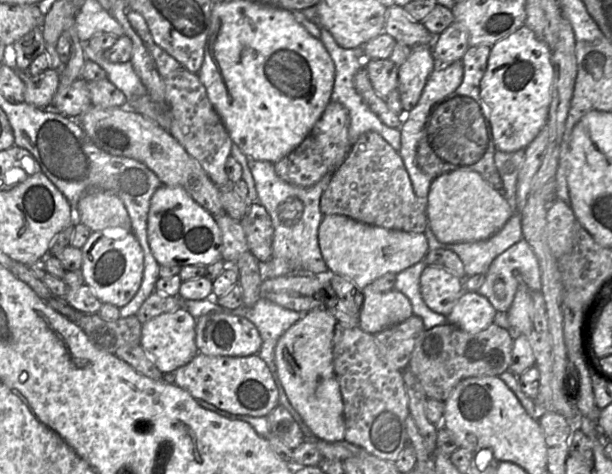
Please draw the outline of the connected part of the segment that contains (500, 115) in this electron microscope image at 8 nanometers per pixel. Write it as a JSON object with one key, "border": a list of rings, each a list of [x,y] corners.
{"border":[[[526,25],[491,46],[487,69],[480,82],[480,97],[488,108],[497,150],[525,149],[547,125],[554,71],[548,45]]]}

